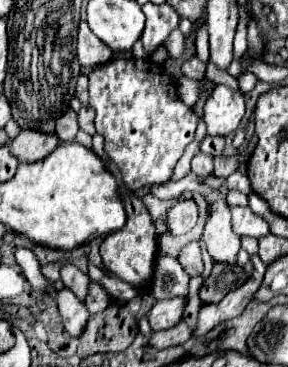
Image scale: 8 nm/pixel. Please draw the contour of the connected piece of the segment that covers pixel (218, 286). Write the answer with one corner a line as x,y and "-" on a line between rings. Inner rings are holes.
214,264
212,274
200,288
200,298
204,304
220,302
224,298
224,294
236,290
248,278
250,278
250,274
238,264

